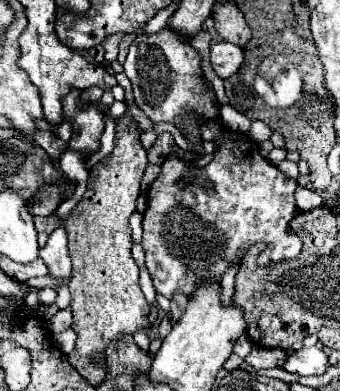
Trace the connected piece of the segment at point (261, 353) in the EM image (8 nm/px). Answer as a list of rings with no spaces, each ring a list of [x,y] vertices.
[[[253,348],[251,354],[245,358],[245,362],[253,368],[263,368],[263,370],[269,370],[269,368],[281,368],[279,364],[283,362],[283,358],[287,356],[287,352],[283,350],[267,350],[267,348]]]

